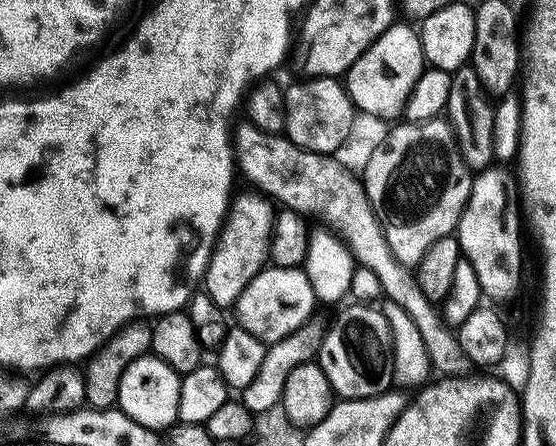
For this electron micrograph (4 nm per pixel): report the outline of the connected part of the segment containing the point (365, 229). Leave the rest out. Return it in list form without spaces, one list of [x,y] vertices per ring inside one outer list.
[[[243,123],[235,125],[232,136],[234,164],[239,175],[241,172],[255,191],[271,198],[287,211],[299,212],[305,218],[317,216],[324,223],[321,225],[327,226],[343,240],[359,267],[378,274],[381,293],[394,302],[401,313],[410,314],[414,326],[418,326],[433,373],[441,377],[467,373],[470,365],[459,335],[446,323],[441,309],[422,294],[422,286],[418,286],[409,265],[396,261],[396,255],[390,250],[386,234],[364,192],[361,177],[357,173],[355,176],[346,165],[339,164],[335,155],[323,156],[302,150],[283,134],[264,132],[254,123]]]

